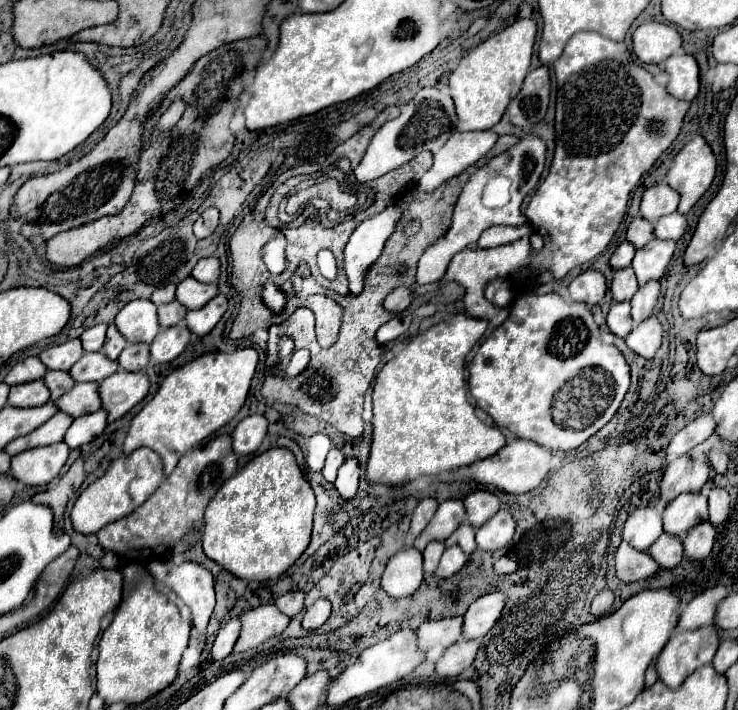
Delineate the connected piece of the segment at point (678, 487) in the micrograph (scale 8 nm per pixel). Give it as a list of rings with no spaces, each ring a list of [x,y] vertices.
[[[690,455],[678,457],[668,463],[664,477],[660,481],[660,497],[668,503],[676,499],[680,493],[700,493],[704,483],[708,481],[708,463],[694,461]]]

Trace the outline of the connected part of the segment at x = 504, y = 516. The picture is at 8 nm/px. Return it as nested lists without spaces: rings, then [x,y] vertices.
[[[500,509],[496,515],[492,515],[476,533],[478,549],[482,551],[496,551],[504,545],[508,545],[514,537],[516,523],[508,509]]]

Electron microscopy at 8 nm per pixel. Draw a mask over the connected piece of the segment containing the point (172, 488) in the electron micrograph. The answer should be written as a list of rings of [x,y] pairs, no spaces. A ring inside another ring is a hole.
[[[218,435],[202,447],[188,451],[178,461],[176,469],[162,481],[160,489],[156,489],[156,493],[148,497],[148,501],[144,501],[140,509],[98,531],[100,545],[106,551],[114,551],[126,557],[128,561],[134,561],[134,551],[140,551],[144,559],[162,555],[184,535],[202,527],[202,515],[208,501],[216,493],[216,489],[236,473],[236,461],[238,457],[232,451],[230,435]]]

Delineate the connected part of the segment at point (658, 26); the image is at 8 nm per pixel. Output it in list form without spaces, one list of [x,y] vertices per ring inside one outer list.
[[[658,21],[644,23],[632,35],[632,49],[642,63],[660,65],[680,47],[682,47],[680,33],[666,23]]]

